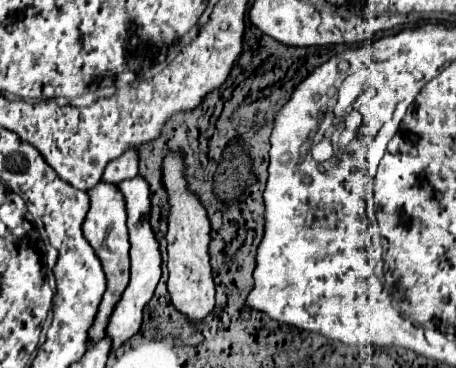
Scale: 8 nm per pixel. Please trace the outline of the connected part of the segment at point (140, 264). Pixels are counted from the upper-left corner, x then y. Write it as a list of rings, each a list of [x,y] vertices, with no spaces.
[[[136,176],[132,180],[124,180],[124,184],[118,184],[118,190],[122,192],[126,200],[126,214],[128,214],[128,232],[130,232],[130,282],[120,298],[120,302],[114,306],[108,326],[106,326],[106,338],[112,344],[112,352],[128,342],[132,336],[140,332],[142,324],[142,310],[154,296],[154,288],[160,280],[160,252],[158,252],[158,242],[154,238],[154,232],[148,224],[148,212],[150,212],[150,190],[148,184],[142,176]]]

